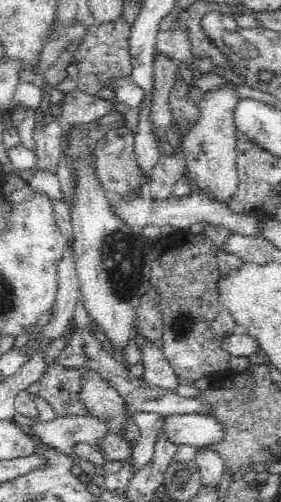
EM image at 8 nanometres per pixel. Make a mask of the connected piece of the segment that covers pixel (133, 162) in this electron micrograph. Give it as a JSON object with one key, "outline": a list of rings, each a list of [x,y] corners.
{"outline":[[[128,125],[108,131],[94,149],[94,166],[98,179],[106,191],[114,191],[122,198],[137,191],[148,181],[138,165],[135,135]]]}

